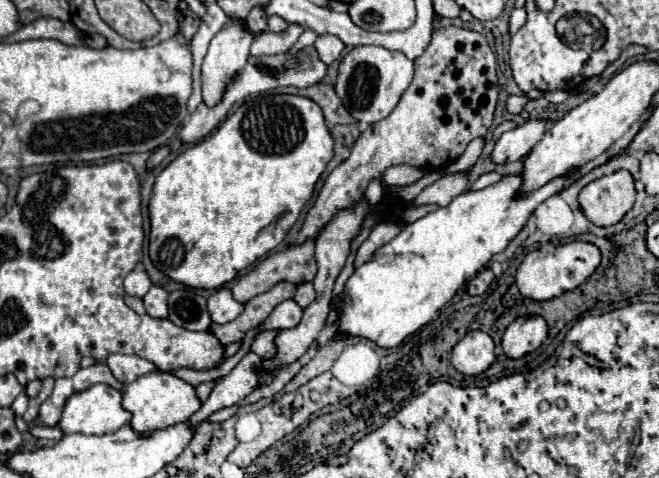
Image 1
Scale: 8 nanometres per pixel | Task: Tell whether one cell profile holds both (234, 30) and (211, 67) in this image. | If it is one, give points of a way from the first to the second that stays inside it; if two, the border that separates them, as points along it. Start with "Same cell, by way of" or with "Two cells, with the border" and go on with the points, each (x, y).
Same cell, by way of (217, 64)

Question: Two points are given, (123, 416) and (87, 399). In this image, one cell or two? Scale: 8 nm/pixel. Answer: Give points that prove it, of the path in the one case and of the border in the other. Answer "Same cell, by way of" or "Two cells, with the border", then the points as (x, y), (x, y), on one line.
Same cell, by way of (104, 414)

